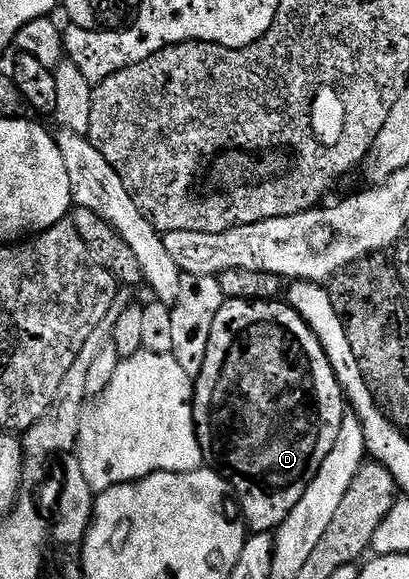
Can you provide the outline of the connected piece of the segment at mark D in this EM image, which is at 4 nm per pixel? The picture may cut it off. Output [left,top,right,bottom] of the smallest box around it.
[192,299,346,533]

